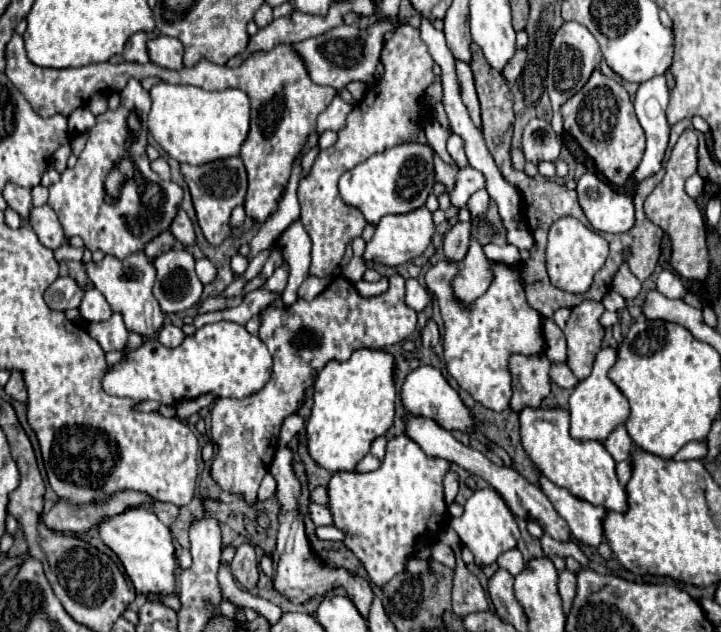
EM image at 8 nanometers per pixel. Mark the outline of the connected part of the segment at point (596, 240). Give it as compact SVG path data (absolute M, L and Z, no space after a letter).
M565 216L551 224L549 228L549 244L547 244L547 274L555 288L561 288L574 294L585 294L593 282L597 270L603 268L609 256L609 244L599 232L589 230L577 218Z

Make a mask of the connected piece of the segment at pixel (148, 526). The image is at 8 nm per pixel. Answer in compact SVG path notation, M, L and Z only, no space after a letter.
M131 508L119 516L113 516L111 520L99 526L99 536L121 558L125 572L131 578L137 592L145 596L155 592L163 592L159 596L175 594L177 558L175 558L173 536L151 508Z

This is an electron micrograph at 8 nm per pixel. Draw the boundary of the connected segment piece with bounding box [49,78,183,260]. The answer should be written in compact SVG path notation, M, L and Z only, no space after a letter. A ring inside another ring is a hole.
M129 80L121 90L121 104L113 114L99 114L97 124L89 130L89 138L83 154L77 158L77 164L65 170L53 186L49 186L49 206L59 216L59 222L65 228L65 236L81 236L85 246L111 254L119 260L127 258L133 252L143 250L143 246L169 228L181 204L183 190L161 180L153 170L145 154L147 148L147 114L151 108L149 92L139 84L139 80ZM127 156L137 174L127 176L121 184L117 198L111 198L105 192L105 178Z

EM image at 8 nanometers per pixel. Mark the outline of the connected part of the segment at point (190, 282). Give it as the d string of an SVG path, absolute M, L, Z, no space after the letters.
M169 250L155 258L157 282L153 294L165 312L183 312L201 302L203 284L193 266L195 260L187 250Z

